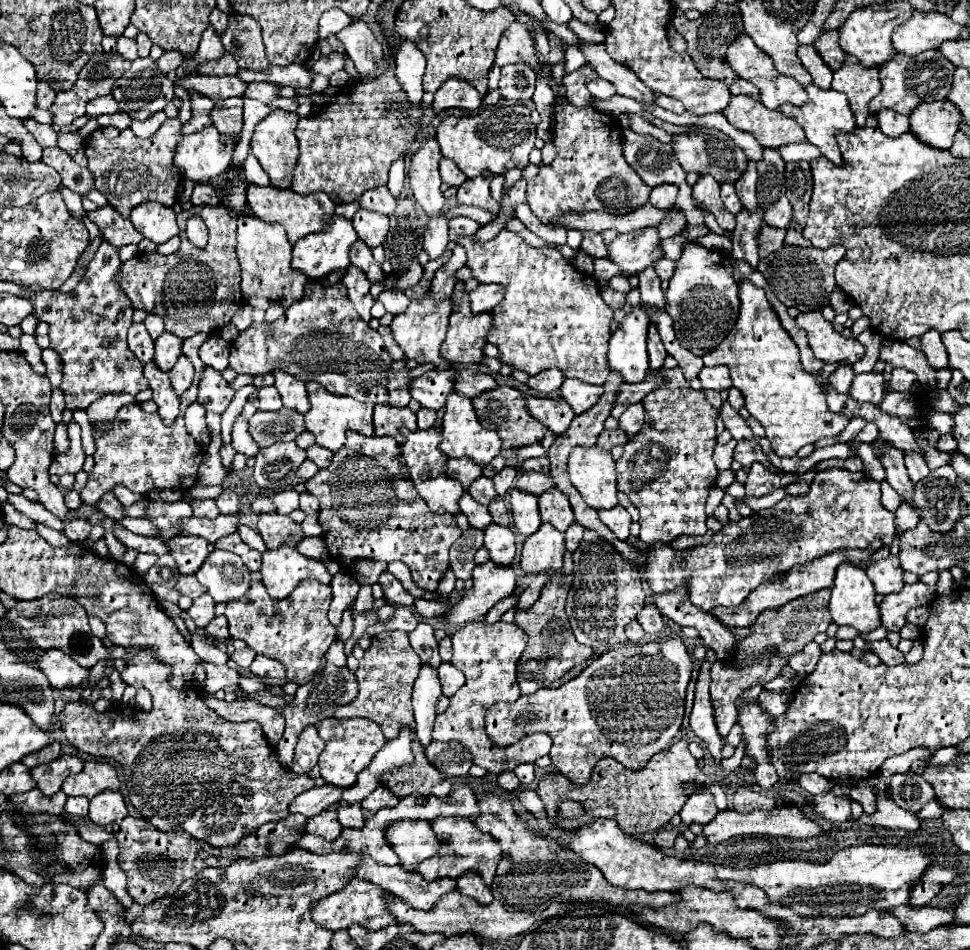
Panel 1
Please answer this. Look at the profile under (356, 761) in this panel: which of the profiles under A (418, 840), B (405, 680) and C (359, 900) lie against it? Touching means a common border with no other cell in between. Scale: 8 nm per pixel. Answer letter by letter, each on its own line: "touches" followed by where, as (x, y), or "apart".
A: apart
B: touches (364, 718)
C: apart

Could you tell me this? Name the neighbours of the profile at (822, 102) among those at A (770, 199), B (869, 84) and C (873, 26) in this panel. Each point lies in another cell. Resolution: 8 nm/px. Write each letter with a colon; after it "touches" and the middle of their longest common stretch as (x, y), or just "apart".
A: apart
B: touches (848, 104)
C: apart

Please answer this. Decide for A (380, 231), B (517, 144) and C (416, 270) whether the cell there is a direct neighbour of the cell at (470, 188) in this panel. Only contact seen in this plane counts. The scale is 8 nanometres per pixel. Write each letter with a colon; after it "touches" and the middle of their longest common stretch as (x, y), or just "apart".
A: apart
B: touches (480, 173)
C: apart

